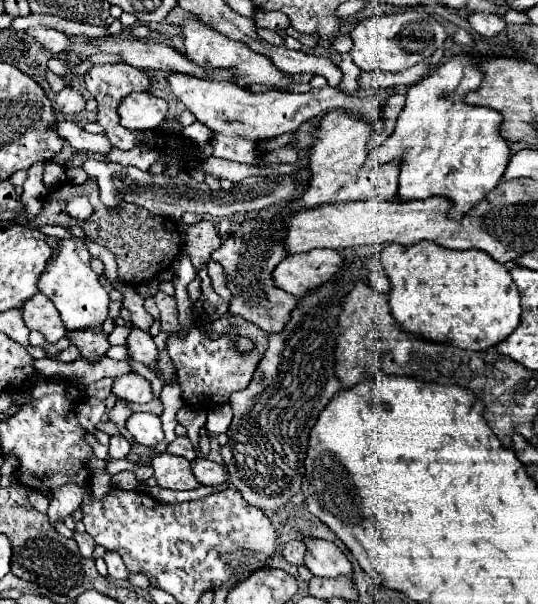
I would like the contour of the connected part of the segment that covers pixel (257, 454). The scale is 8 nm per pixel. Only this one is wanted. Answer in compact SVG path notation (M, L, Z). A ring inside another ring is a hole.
M346 258L346 266L338 276L314 290L310 290L306 296L302 296L290 316L290 322L286 328L278 334L268 334L268 348L258 362L258 368L254 372L254 380L230 396L230 406L234 412L232 424L228 428L228 444L220 448L224 466L230 474L230 484L242 494L242 498L264 510L264 512L280 512L294 494L300 492L300 484L304 478L304 460L306 460L306 446L308 446L308 432L318 420L318 414L324 410L324 406L330 402L330 398L340 390L340 380L334 374L334 350L338 344L338 314L342 312L342 304L350 292L350 288L356 286L356 282L362 280L362 274L368 272L362 258Z

